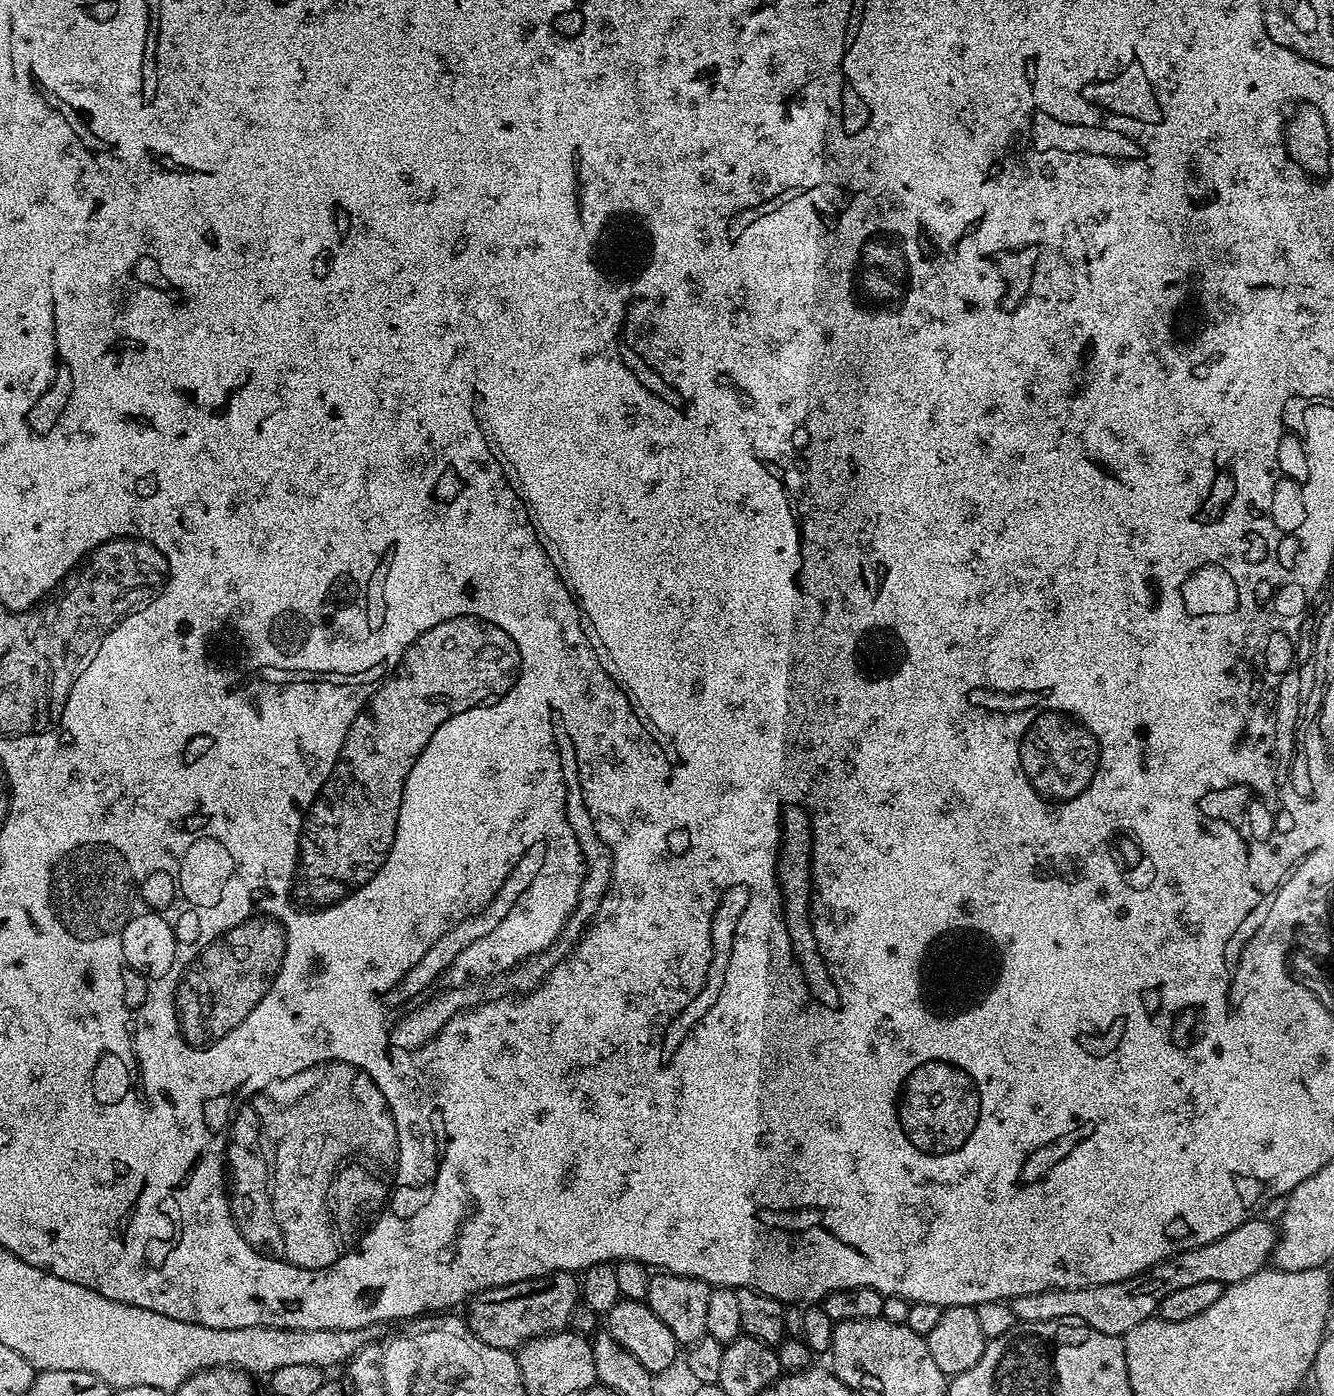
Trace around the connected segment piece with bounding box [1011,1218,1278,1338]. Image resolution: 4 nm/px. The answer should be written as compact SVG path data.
M1261 1218L1247 1220L1242 1226L1230 1230L1222 1238L1194 1250L1179 1252L1168 1260L1159 1260L1154 1267L1140 1276L1131 1276L1122 1282L1093 1288L1051 1288L1038 1294L1026 1294L1011 1301L1017 1321L1033 1324L1051 1320L1081 1320L1102 1334L1123 1338L1134 1326L1153 1319L1169 1294L1194 1286L1198 1282L1237 1284L1254 1274L1263 1272L1276 1248L1278 1228Z

